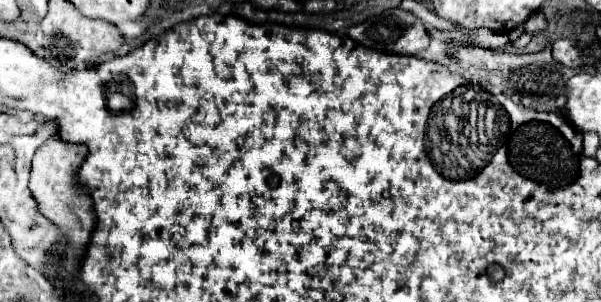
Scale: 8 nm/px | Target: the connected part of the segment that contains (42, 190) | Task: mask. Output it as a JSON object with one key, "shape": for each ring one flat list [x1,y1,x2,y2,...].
{"shape":[[52,138,36,150,32,158,32,176,30,176,30,190,32,190,32,196,36,198,38,210,62,230,68,242,74,244,76,258,82,256,84,246,88,244,90,232,94,228,94,214,92,214,90,198,84,190,78,188,78,182,76,182,76,172,86,160,86,156,88,156,88,148,84,144]]}

